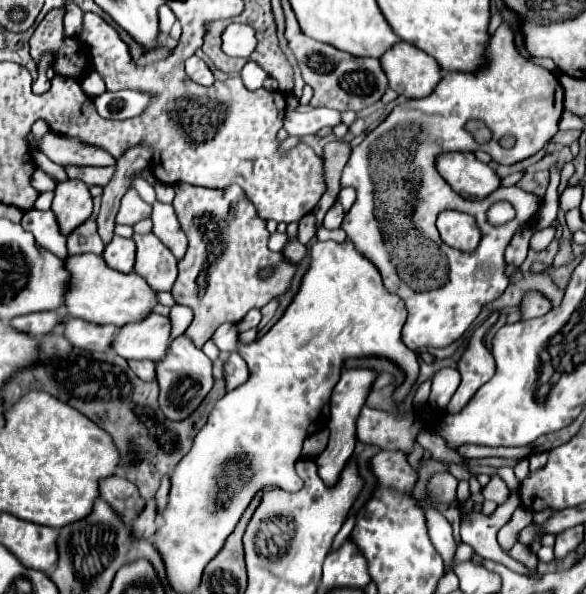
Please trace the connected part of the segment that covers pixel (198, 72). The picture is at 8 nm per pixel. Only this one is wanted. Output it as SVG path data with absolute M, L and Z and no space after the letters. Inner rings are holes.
M197 56L187 58L185 68L187 76L189 76L193 82L201 84L201 86L211 86L211 84L215 82L213 72L209 70L209 66L207 66L207 64L205 64L201 58L197 58Z

